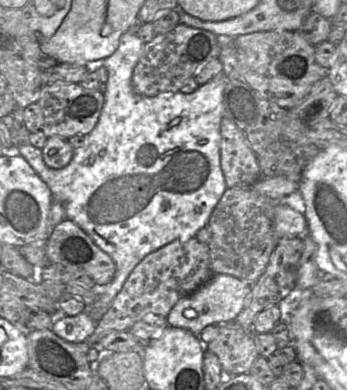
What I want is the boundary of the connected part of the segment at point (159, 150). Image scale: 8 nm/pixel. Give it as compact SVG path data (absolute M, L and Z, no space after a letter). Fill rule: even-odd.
M125 32L120 38L117 50L111 56L104 59L103 65L108 70L109 76L108 81L104 84L104 104L98 122L91 133L86 136L86 144L82 148L75 150L71 162L66 167L62 169L51 169L44 163L41 149L32 146L30 143L23 143L18 146L19 155L26 159L29 165L50 188L53 195L53 201L55 200L63 204L66 218L70 219L84 230L92 238L94 243L113 259L116 265L116 272L113 280L106 285L97 286L97 302L106 308L110 306L116 295L120 292L126 279L136 265L148 254L175 240L187 241L190 238L195 238L197 232L207 225L212 211L227 189L220 163L220 127L221 120L224 117L223 92L228 79L222 72L215 76L211 81L199 86L190 94L185 94L181 91L167 92L155 97L146 97L136 94L133 90L131 79L134 67L143 52L144 45L145 44L137 35Z

